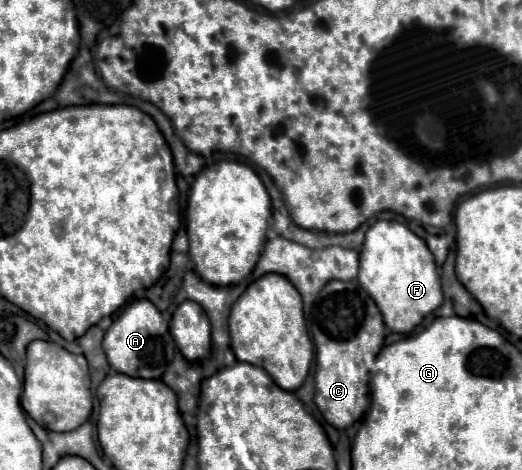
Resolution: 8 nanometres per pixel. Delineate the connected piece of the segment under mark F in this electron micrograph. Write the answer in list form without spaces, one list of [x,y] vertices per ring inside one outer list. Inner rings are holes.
[[[379,220],[367,230],[359,254],[359,284],[375,300],[385,326],[399,334],[413,332],[443,302],[441,278],[431,250],[405,224],[395,220]]]

